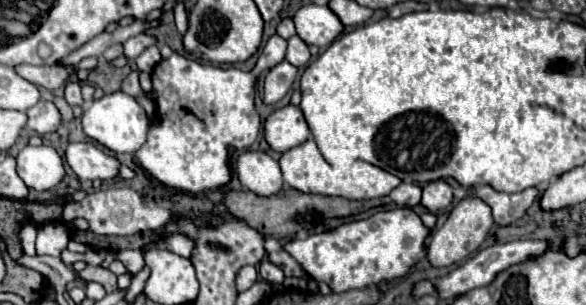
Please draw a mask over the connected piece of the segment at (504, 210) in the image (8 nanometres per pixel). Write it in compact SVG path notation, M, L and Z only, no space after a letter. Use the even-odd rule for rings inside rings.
M478 186L474 190L474 196L482 198L492 208L492 216L498 226L508 226L524 216L528 206L536 200L538 190L528 188L520 194L506 194L506 192L496 192L490 186Z

